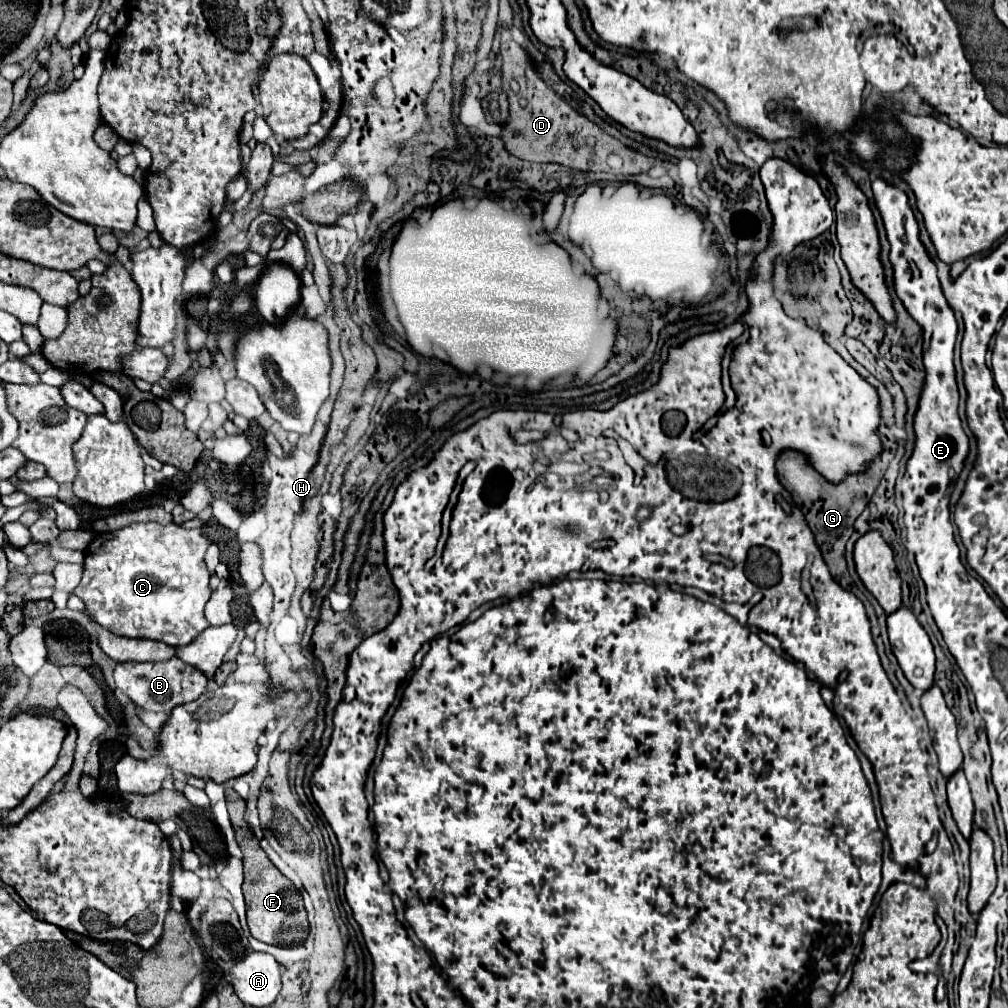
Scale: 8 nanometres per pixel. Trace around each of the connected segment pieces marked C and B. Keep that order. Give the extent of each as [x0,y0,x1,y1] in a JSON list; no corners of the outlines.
[[75,523,209,647],[115,657,207,713]]

